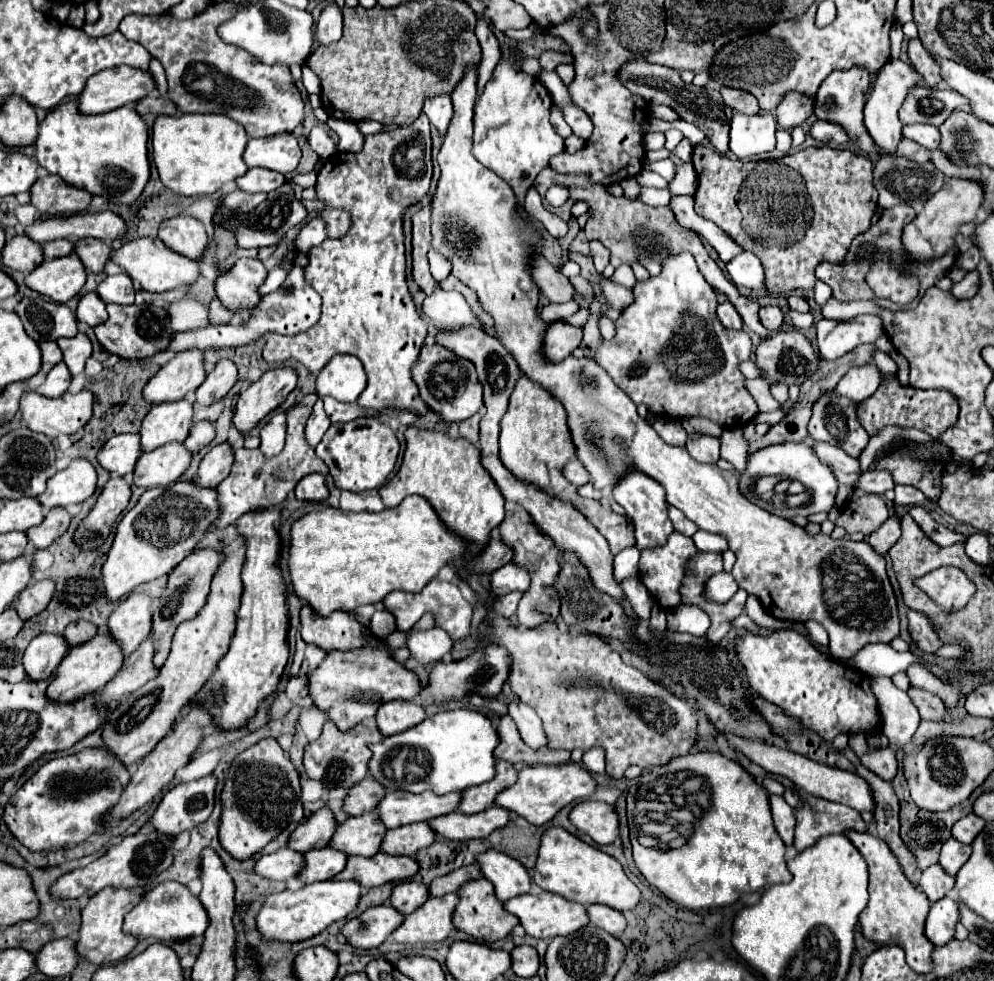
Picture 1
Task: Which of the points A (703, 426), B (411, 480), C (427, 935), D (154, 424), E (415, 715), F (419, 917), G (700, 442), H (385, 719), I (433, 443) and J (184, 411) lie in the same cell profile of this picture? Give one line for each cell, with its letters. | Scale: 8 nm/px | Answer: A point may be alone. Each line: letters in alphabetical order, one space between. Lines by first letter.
A
B I
C F
D J
E H
G

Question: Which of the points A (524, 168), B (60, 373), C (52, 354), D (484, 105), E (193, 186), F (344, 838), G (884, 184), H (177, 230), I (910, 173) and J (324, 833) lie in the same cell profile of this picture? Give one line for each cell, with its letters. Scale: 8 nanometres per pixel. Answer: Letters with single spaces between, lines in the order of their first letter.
A D
B
C
E
F
G I
H
J

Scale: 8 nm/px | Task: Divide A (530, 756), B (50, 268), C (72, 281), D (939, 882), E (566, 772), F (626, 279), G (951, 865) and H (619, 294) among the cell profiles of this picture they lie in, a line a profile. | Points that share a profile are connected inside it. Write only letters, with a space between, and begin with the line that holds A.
A
B C
D
E
F
G
H

